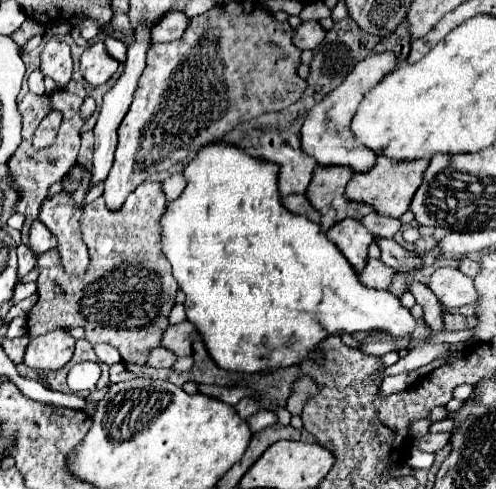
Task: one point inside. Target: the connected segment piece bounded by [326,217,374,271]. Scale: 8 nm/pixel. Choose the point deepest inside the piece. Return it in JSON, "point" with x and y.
{"point":[352,238]}

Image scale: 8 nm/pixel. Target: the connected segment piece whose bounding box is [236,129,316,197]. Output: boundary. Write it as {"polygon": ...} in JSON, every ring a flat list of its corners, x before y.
{"polygon":[[250,129,248,135,242,141,236,141,236,145,244,147,248,155,268,159,274,163,280,163,280,175,278,175,278,191,282,197,294,195,294,193,306,193,312,173,316,169,314,157,306,155,300,147,300,139,294,133,288,131,260,131,260,129]]}

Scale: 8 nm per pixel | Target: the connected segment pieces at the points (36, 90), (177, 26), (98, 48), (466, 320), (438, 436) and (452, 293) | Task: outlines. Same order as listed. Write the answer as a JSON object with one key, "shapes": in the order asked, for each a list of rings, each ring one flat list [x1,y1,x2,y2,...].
{"shapes":[[[36,69,36,71,30,73,28,85,30,85,30,93,34,93,34,95,44,95,44,77,42,77,40,69]],[[170,11,152,25,152,43,166,43,182,37,188,25,188,17,182,11]],[[102,43,90,45,80,57,80,75,92,87,104,85,114,75,116,69,118,69,118,61,106,53]],[[446,313,444,323,446,323,446,331,458,331,458,329,466,329,466,327,476,327,478,319,456,315,456,313]],[[426,433,420,441,418,441,418,447,422,451,428,451,428,453,436,453,440,451,450,439,450,433]],[[440,267,430,277,428,287,446,309,458,309,478,301,474,279,454,267]]]}

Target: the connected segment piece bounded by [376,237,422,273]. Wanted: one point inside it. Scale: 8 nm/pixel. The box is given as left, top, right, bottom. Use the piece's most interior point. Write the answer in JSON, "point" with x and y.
{"point":[394,256]}

